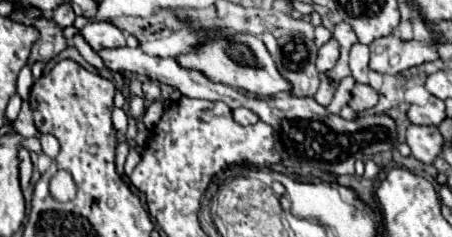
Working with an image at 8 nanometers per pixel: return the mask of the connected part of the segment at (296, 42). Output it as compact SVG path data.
M285 34L279 38L279 52L273 56L277 70L291 82L293 96L315 96L319 72L315 70L317 46L303 34Z

